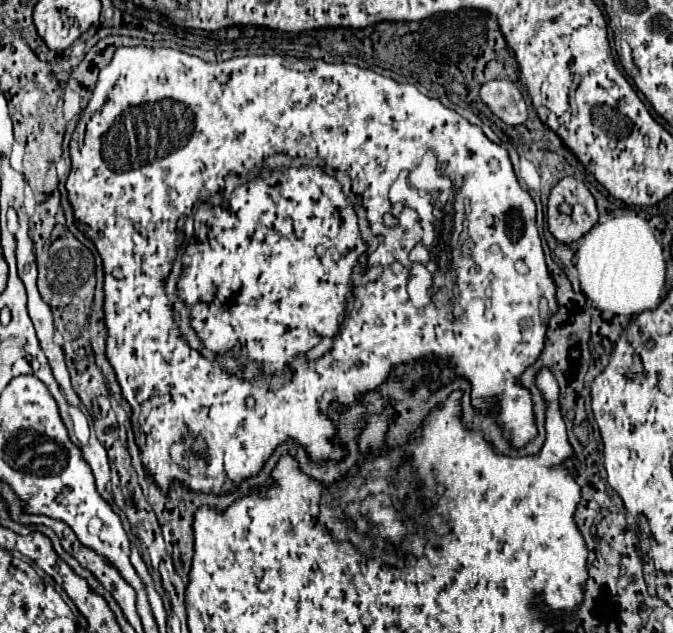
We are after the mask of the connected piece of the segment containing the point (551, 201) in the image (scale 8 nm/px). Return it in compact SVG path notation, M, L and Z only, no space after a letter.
M562 178L548 198L548 228L560 242L574 242L598 220L594 196L584 182Z

